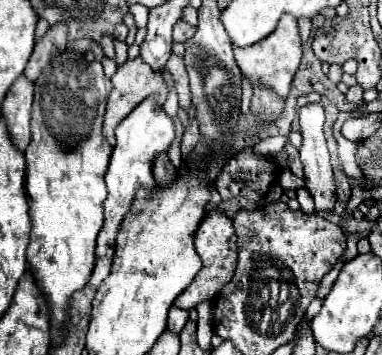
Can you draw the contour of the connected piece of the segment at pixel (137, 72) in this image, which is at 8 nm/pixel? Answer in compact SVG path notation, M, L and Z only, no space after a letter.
M140 57L128 59L112 77L114 89L108 97L106 113L104 113L104 127L102 133L110 145L114 145L114 129L126 115L144 99L154 93L160 93L160 103L166 101L168 87L162 79L162 73L154 73L150 65L146 65Z

